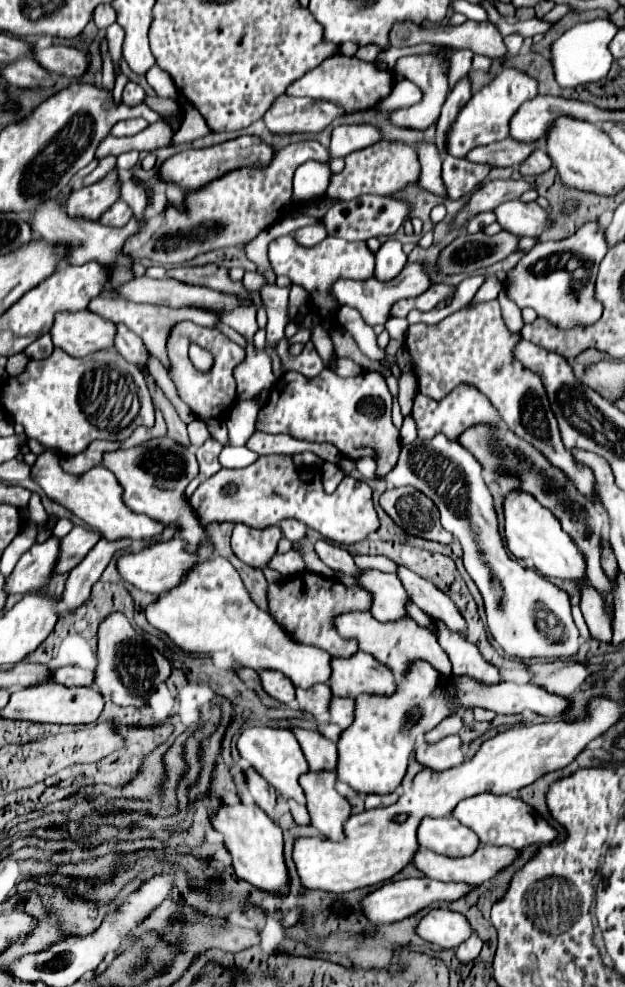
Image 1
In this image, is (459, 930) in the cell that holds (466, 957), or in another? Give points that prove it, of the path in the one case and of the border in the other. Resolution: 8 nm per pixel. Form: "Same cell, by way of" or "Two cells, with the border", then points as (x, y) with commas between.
Two cells, with the border (453, 951), (455, 948), (458, 948), (458, 945), (460, 945), (460, 943), (466, 942), (466, 939), (470, 938), (472, 929)

